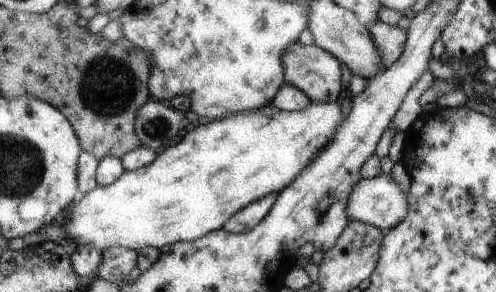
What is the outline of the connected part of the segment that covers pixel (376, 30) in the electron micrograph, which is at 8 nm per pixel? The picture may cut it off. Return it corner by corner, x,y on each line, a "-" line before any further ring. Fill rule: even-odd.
377,19
376,22
370,24
367,29
372,36
377,50
380,52
382,65
384,68
385,66
391,66
404,50
406,26
404,23
391,26

